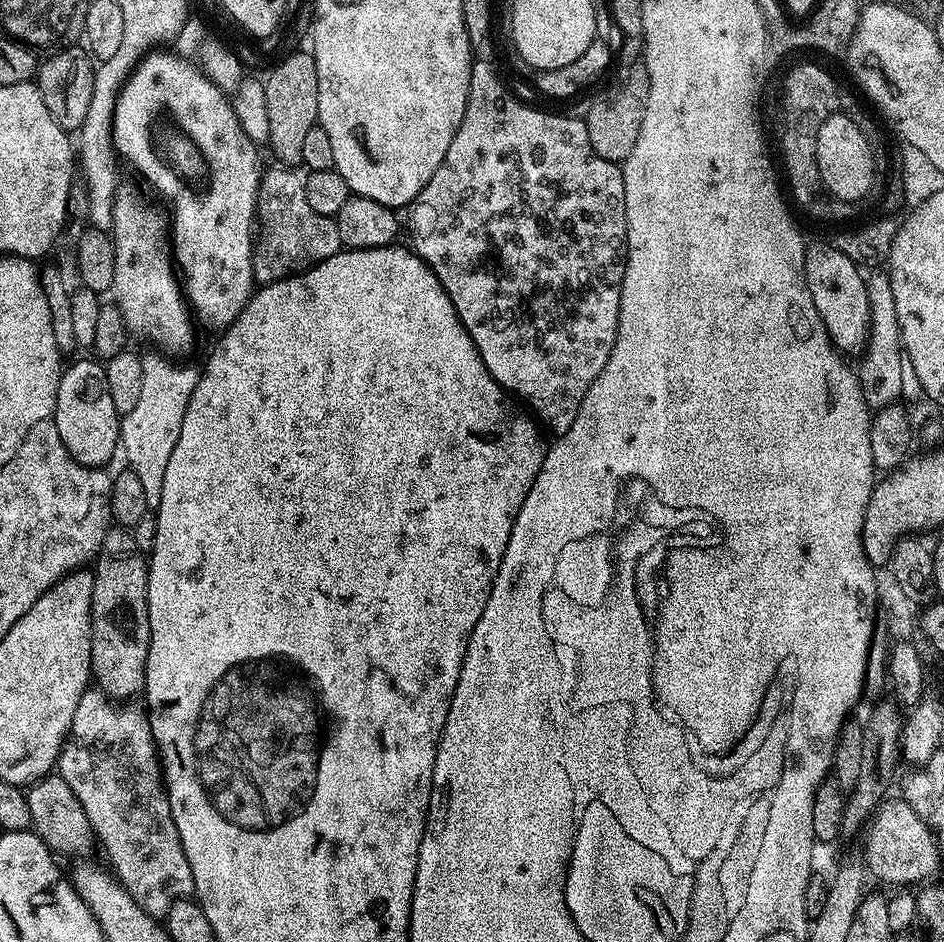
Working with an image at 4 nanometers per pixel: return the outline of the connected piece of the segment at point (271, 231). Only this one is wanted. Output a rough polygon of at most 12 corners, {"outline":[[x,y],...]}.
{"outline":[[308,172],[261,175],[251,249],[261,285],[342,248],[306,202]]}

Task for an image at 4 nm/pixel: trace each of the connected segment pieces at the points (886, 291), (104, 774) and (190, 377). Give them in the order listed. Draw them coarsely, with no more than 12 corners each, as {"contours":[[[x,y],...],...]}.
{"contours":[[[887,271],[867,277],[867,331],[860,385],[869,409],[904,388]],[[85,690],[58,774],[118,883],[196,891],[152,727]],[[147,359],[122,456],[160,505],[197,369]]]}

